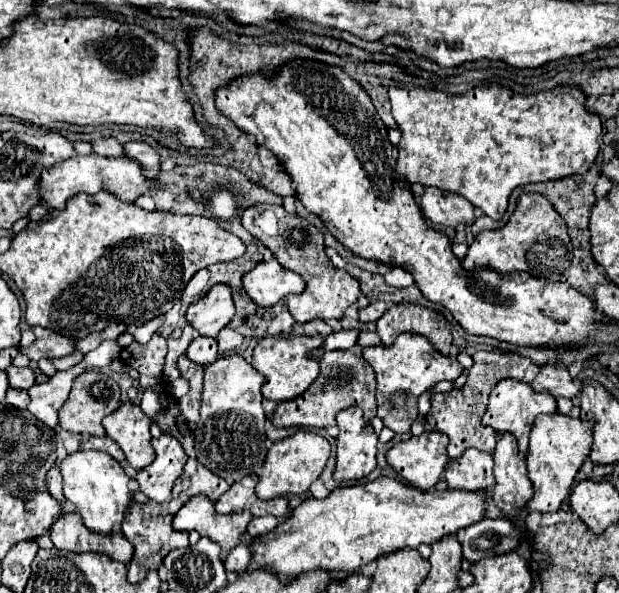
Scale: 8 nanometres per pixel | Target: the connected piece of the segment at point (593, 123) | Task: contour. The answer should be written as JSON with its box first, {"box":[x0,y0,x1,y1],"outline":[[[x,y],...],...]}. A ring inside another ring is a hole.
{"box":[389,82,603,220],"outline":[[[391,82],[389,98],[393,106],[391,114],[403,132],[397,146],[397,178],[461,194],[493,220],[499,220],[505,214],[513,188],[529,182],[585,174],[599,154],[603,122],[599,114],[587,110],[587,96],[579,86],[557,86],[549,90],[549,96],[545,98],[539,94],[515,94],[499,84],[475,86],[465,94],[447,94],[437,88],[399,86]]]}

